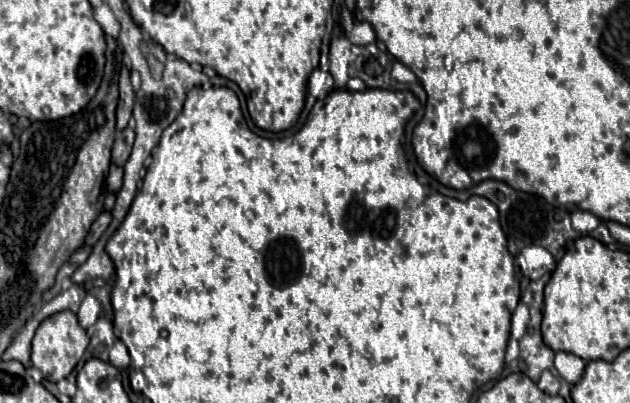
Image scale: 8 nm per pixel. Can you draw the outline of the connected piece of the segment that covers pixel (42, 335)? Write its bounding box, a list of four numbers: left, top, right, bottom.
[30,310,90,382]

